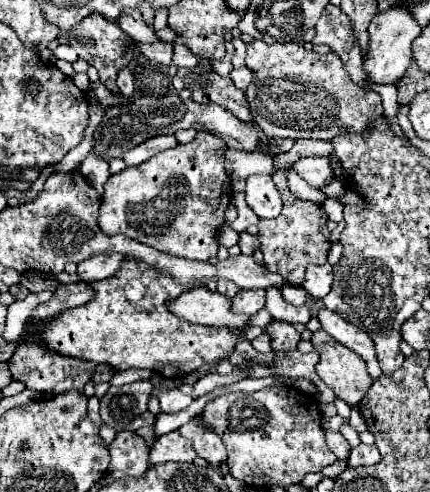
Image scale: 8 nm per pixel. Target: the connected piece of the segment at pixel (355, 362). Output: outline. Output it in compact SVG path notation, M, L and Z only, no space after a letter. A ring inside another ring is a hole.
M323 329L315 331L311 337L315 351L321 355L317 363L317 375L321 381L335 391L335 395L349 405L359 405L369 385L373 383L367 373L367 363L351 349L345 349Z

